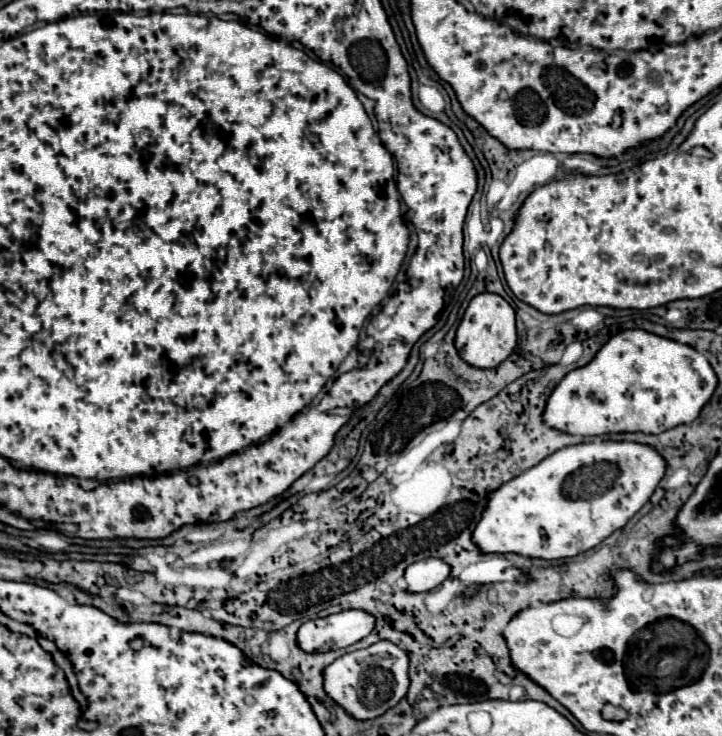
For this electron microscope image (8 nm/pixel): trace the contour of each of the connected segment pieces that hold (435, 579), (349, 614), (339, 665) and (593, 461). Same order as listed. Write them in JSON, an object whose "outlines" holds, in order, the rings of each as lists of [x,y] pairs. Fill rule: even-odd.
{"outlines":[[[[431,557],[431,559],[423,559],[409,565],[405,571],[405,581],[409,591],[423,593],[423,591],[431,591],[439,587],[449,575],[451,575],[449,563],[445,563],[443,559]]],[[[347,609],[323,619],[313,619],[301,625],[297,633],[303,651],[341,649],[357,643],[375,629],[375,617],[363,609]]],[[[377,641],[365,649],[335,659],[323,673],[327,695],[355,719],[375,719],[395,707],[409,689],[409,653],[391,641]]],[[[599,439],[561,447],[489,495],[489,507],[473,531],[473,541],[483,553],[575,557],[621,529],[649,501],[665,469],[667,463],[655,447],[635,441]]]]}

